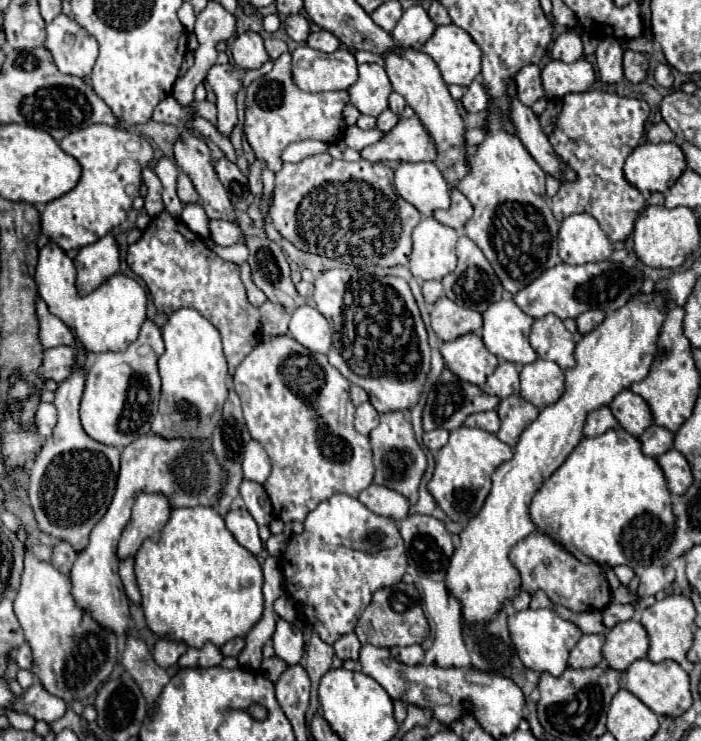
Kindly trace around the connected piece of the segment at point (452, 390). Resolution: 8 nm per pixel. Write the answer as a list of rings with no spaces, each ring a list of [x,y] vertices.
[[[444,368],[438,382],[434,384],[434,388],[428,392],[428,398],[426,398],[426,404],[424,404],[424,410],[422,410],[422,428],[424,428],[424,432],[436,430],[436,428],[444,428],[444,430],[452,432],[452,430],[460,428],[462,422],[470,414],[494,410],[498,406],[498,402],[500,400],[496,396],[482,392],[478,386],[474,386],[470,382],[462,382],[456,374],[452,374],[448,368]]]

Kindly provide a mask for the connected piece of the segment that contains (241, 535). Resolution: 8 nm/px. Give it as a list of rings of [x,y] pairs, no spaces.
[[[246,508],[230,510],[224,520],[226,520],[226,528],[234,534],[234,538],[244,548],[248,548],[252,554],[262,552],[262,540],[258,536],[258,524],[254,522],[254,518],[250,516],[250,512]]]

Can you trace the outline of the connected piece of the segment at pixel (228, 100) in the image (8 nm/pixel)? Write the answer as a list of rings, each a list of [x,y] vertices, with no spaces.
[[[216,64],[210,68],[206,80],[210,82],[214,94],[216,94],[216,106],[218,106],[218,130],[222,136],[230,136],[232,128],[238,122],[236,114],[236,94],[240,90],[240,74],[232,64]]]

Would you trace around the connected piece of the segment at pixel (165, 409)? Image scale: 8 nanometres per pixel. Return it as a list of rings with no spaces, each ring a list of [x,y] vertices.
[[[180,308],[168,316],[162,336],[166,344],[166,350],[158,360],[162,394],[158,414],[152,422],[152,434],[168,440],[206,440],[220,422],[222,406],[228,398],[228,366],[222,352],[220,332],[198,310]]]

